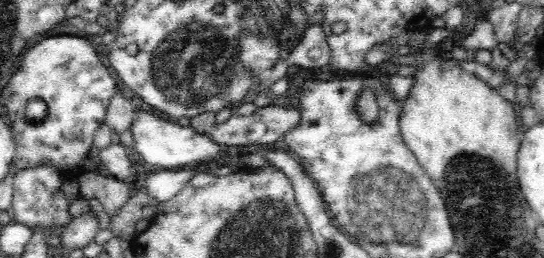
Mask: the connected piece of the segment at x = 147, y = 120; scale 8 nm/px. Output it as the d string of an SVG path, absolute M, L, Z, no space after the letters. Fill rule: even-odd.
M138 109L130 130L134 136L133 145L139 161L150 168L157 166L165 168L165 170L173 170L173 168L183 170L183 168L187 168L187 164L191 164L191 166L213 164L215 160L225 155L225 146L215 142L211 136L199 134L189 126L183 127L177 122L166 121Z

